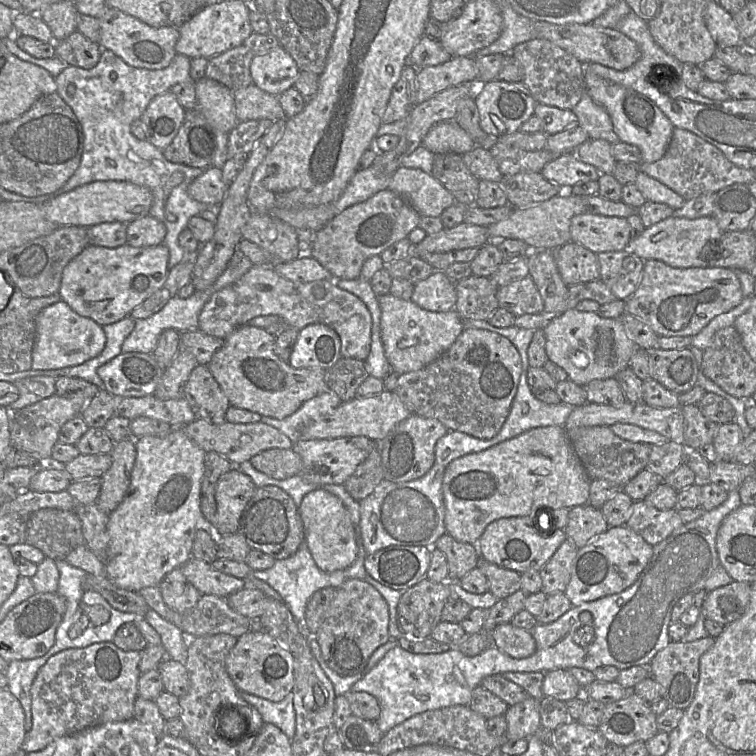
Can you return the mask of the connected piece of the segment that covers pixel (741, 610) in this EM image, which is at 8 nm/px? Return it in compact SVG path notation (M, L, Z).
M741 581L716 588L708 593L700 611L711 619L726 626L741 618L748 609L751 584Z

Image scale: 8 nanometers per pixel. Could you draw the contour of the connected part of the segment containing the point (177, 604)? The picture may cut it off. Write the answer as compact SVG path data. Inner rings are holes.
M181 568L166 574L158 587L165 604L177 612L193 608L201 596L201 593L183 575Z

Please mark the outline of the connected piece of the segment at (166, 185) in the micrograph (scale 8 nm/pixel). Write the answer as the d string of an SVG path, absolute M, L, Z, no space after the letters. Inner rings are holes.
M102 49L95 67L84 69L68 65L55 77L56 93L71 107L82 126L84 148L74 174L56 192L45 194L48 201L94 181L128 181L148 188L153 197L149 215L166 227L166 235L161 244L169 250L169 269L186 257L193 257L187 256L178 243L178 236L186 229L188 220L204 210L218 211L219 205L198 202L188 194L190 183L205 169L168 161L162 150L146 139L136 138L131 133L130 125L134 120L140 119L155 96L169 91L177 83L196 82L190 76L190 60L184 54L176 54L168 66L147 69L130 66L111 50Z

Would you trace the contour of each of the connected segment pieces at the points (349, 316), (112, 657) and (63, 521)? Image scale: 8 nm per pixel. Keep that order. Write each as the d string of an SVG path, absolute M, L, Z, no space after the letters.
M252 265L236 282L213 292L198 317L198 330L226 339L235 329L265 315L277 315L298 330L310 324L332 328L341 341L341 356L365 361L371 350L371 314L354 294L339 288L333 278L296 282L279 275L271 265Z
M112 642L68 648L52 656L31 687L32 728L25 734L22 749L40 751L60 737L133 718L140 660L141 651L124 651Z
M56 508L40 509L28 516L25 544L38 548L46 557L55 561L65 560L69 553L85 544L81 520L75 511Z

